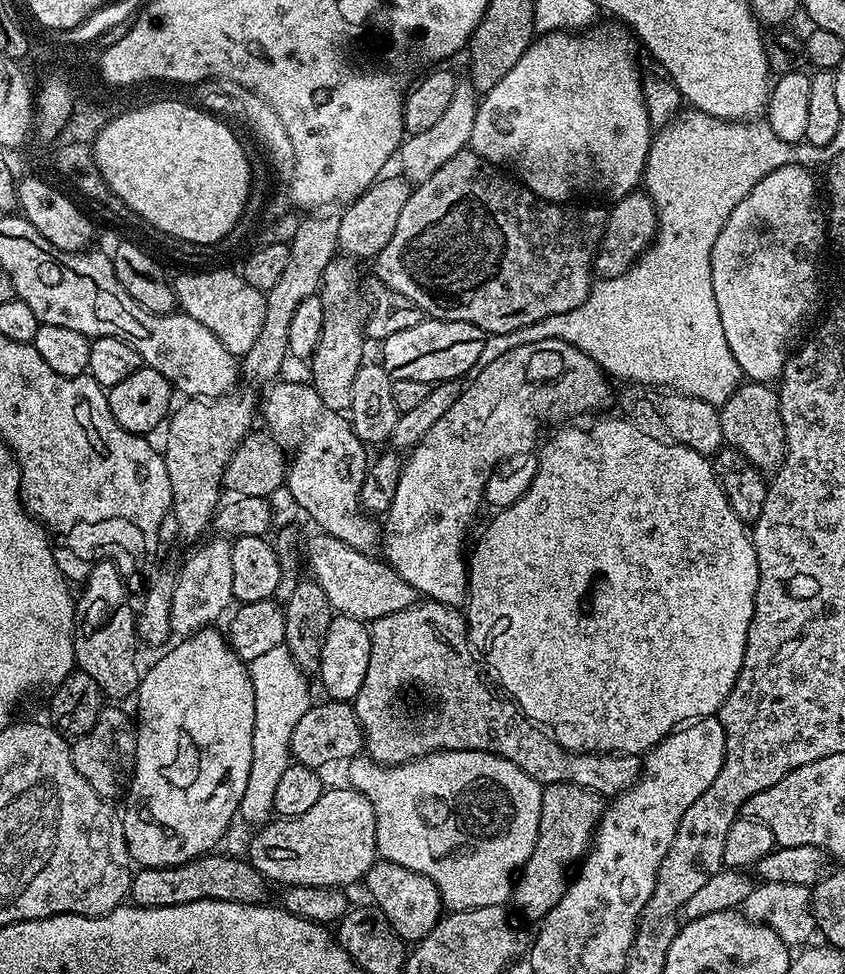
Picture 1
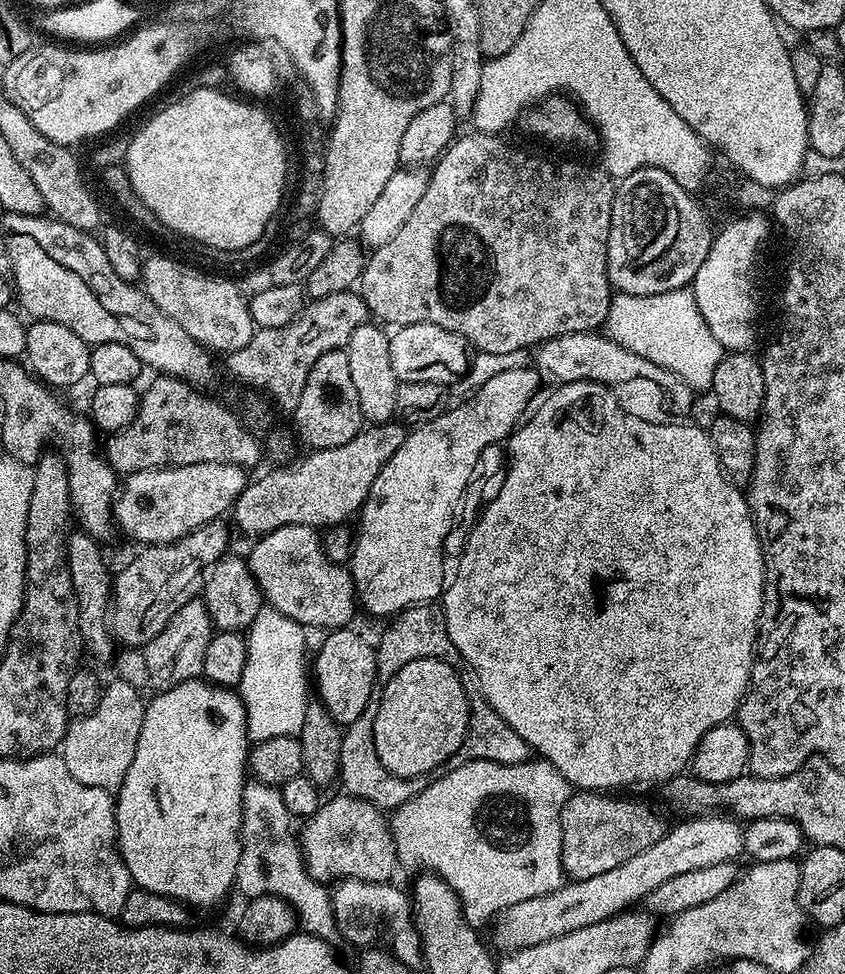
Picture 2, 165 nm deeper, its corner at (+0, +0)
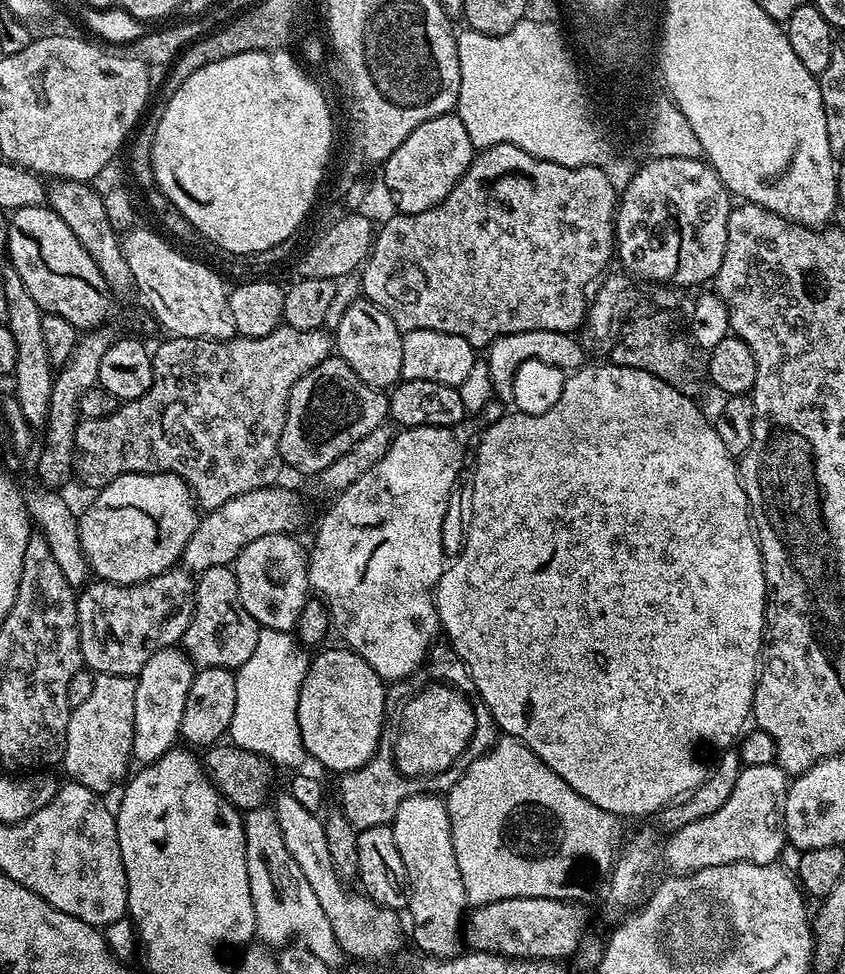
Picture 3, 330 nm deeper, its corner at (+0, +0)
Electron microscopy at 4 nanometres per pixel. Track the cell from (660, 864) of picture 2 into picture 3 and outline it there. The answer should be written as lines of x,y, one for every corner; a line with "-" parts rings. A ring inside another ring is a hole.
773,762
766,766
744,766
738,774
738,782
730,793
729,800
710,818
702,818
698,822
690,822
677,832
671,833
662,848
662,860
672,874
691,874
698,870
706,870
710,866
723,864
774,864
781,858
780,851
786,848
784,839
784,803
788,793
790,777

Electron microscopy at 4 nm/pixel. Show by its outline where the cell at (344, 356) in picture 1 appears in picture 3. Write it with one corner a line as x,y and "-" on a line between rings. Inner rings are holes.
323,360
299,380
290,394
280,439
281,461
296,472
319,474
388,419
388,397
383,391
366,386
344,360

